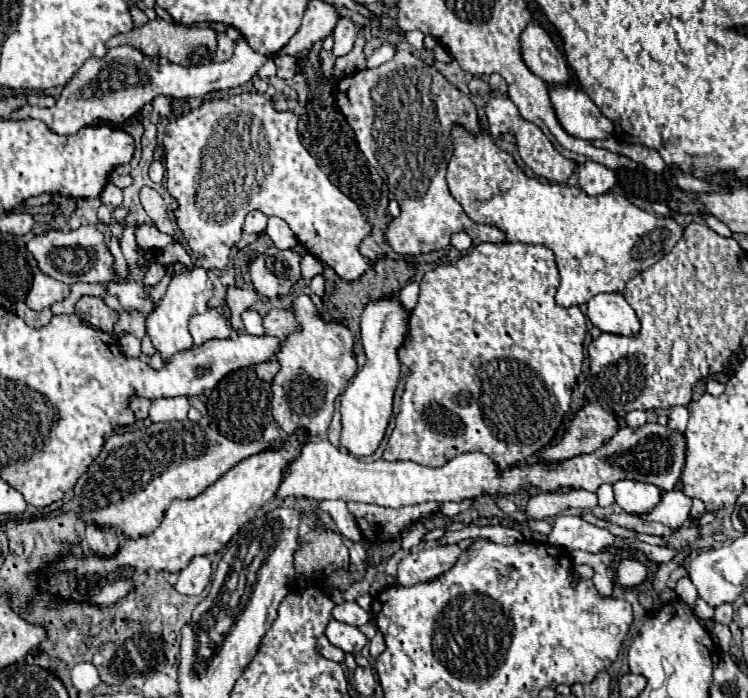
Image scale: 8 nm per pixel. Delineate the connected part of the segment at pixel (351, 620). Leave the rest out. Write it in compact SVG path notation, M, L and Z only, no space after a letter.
M342 602L336 604L332 610L332 618L350 626L362 626L370 620L370 614L366 610L362 610L356 602Z

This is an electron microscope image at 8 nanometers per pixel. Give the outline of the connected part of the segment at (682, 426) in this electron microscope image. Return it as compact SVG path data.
M674 406L672 412L670 412L670 422L668 426L674 428L674 430L686 430L686 424L688 424L688 408L686 406Z

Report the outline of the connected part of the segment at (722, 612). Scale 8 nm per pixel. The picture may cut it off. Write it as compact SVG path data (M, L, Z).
M722 604L722 606L718 606L716 608L716 616L714 616L714 620L716 622L720 622L720 624L730 624L732 622L732 604Z

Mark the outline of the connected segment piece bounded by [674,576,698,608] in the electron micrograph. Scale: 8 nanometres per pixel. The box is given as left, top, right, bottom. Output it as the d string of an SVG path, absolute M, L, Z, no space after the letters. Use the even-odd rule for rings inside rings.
M688 576L680 578L674 590L676 590L678 598L682 598L684 602L690 604L690 608L694 608L694 602L696 602L696 598L698 598L698 592L696 592L696 588L694 588L694 584L692 584L692 580L690 580Z

